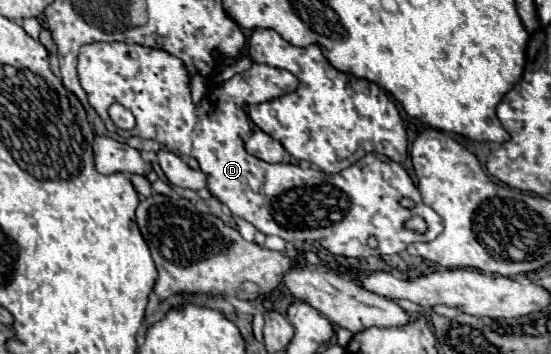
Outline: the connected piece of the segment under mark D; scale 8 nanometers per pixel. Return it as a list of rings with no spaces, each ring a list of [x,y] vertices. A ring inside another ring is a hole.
[[[98,42],[86,44],[86,46],[80,48],[78,78],[80,78],[82,88],[88,94],[90,106],[98,112],[98,116],[102,118],[106,128],[110,132],[116,132],[116,134],[124,136],[124,138],[128,138],[128,136],[150,138],[150,140],[156,140],[162,148],[166,148],[170,152],[176,152],[178,156],[196,158],[198,164],[200,164],[200,170],[208,176],[208,190],[212,192],[212,196],[216,196],[222,204],[226,204],[234,216],[252,222],[256,230],[260,230],[264,234],[280,236],[286,242],[316,240],[330,254],[350,256],[350,258],[366,258],[366,256],[372,256],[372,254],[378,254],[378,256],[398,254],[398,252],[406,250],[408,244],[430,242],[442,232],[442,218],[422,202],[422,196],[420,196],[418,188],[414,186],[414,182],[410,180],[410,176],[406,174],[406,170],[398,162],[394,162],[386,156],[366,154],[360,162],[356,162],[354,166],[350,166],[342,172],[326,174],[326,172],[314,170],[314,168],[304,170],[304,168],[294,166],[294,164],[268,164],[268,162],[258,160],[256,156],[252,156],[244,150],[244,142],[240,138],[238,128],[250,128],[246,108],[250,104],[276,100],[276,98],[284,96],[286,92],[294,92],[294,88],[298,88],[298,78],[292,72],[280,70],[280,68],[270,68],[266,64],[252,64],[252,68],[248,72],[236,74],[232,80],[220,82],[220,86],[218,84],[208,84],[206,94],[204,94],[204,98],[198,106],[192,102],[190,74],[188,74],[186,66],[182,64],[180,58],[164,56],[164,72],[140,72],[138,76],[140,76],[140,80],[138,80],[140,92],[116,92],[114,86],[112,86],[112,90],[108,90],[106,88],[106,72],[98,72]],[[112,102],[122,104],[124,108],[128,108],[134,114],[134,118],[136,118],[134,130],[118,130],[110,122],[108,106]],[[404,196],[412,198],[416,202],[414,210],[404,210],[400,206],[400,198],[404,198]],[[412,216],[420,216],[430,226],[430,234],[410,234],[410,230],[406,228],[406,222]],[[368,236],[378,238],[378,250],[368,248],[368,244],[366,244]]]

